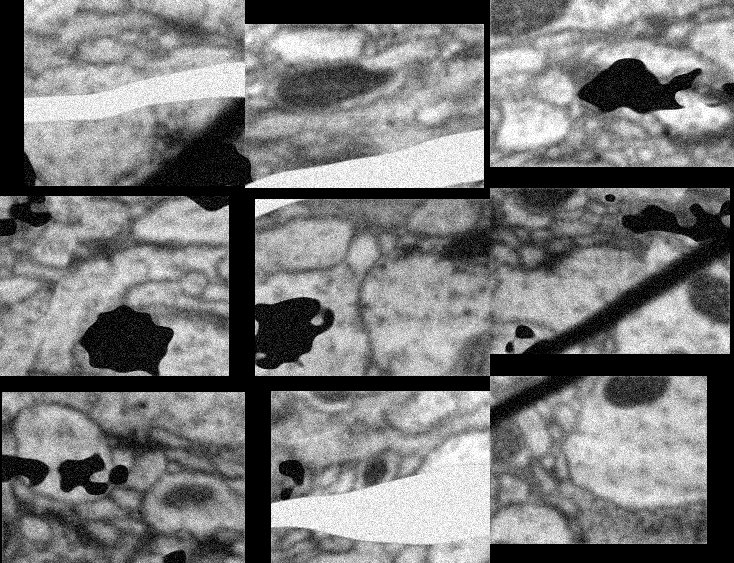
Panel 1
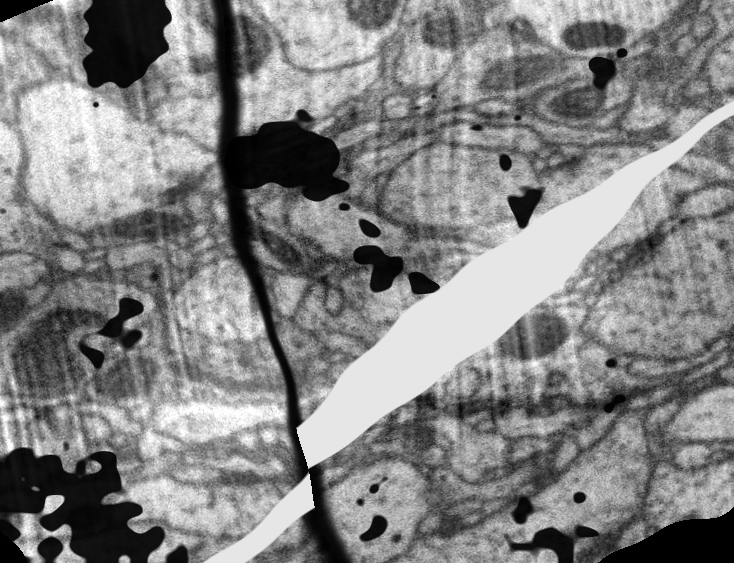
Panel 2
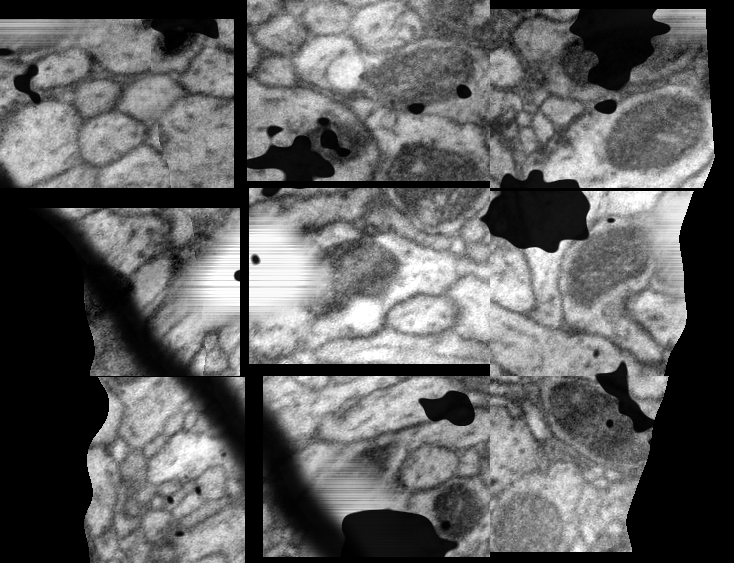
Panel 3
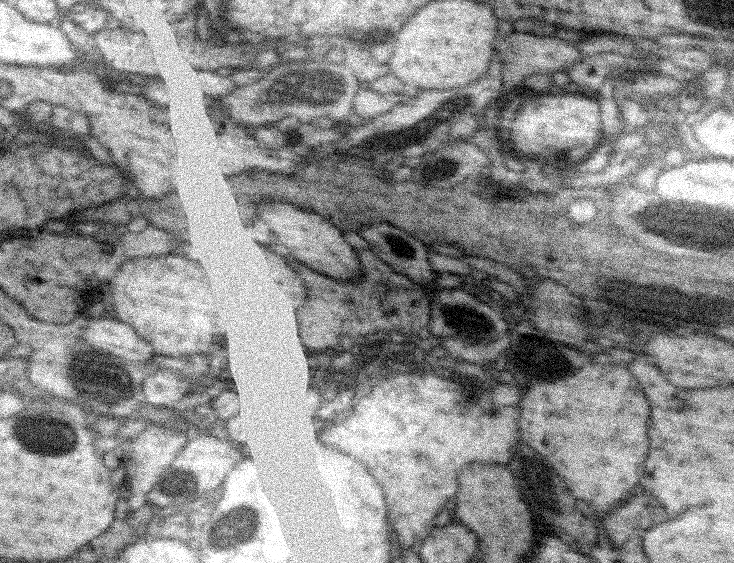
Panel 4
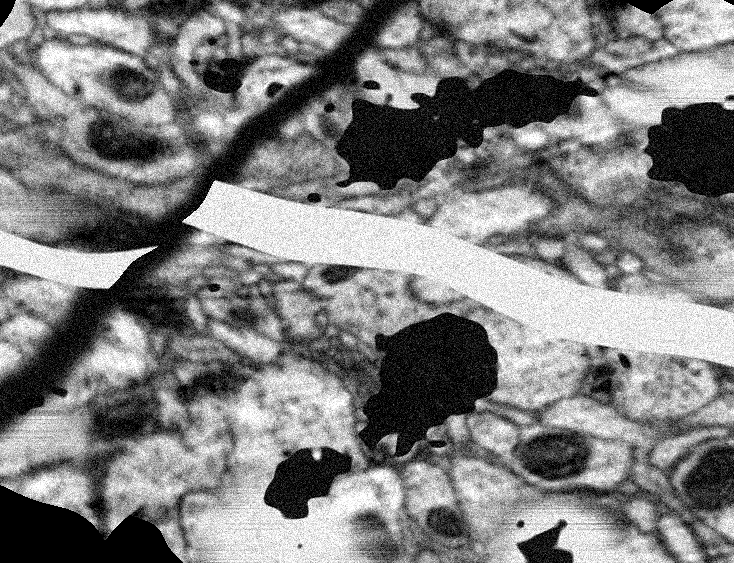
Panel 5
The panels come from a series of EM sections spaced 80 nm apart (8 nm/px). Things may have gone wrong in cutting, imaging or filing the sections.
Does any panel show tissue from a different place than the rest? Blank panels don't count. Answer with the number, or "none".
3

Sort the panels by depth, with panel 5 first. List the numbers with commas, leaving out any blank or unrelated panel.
5, 4, 1, 2

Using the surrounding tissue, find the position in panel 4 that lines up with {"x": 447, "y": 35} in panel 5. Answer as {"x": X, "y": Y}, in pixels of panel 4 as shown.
{"x": 363, "y": 44}

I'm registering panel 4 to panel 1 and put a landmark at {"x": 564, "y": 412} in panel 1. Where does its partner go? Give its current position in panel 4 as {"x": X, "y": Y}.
{"x": 113, "y": 460}

